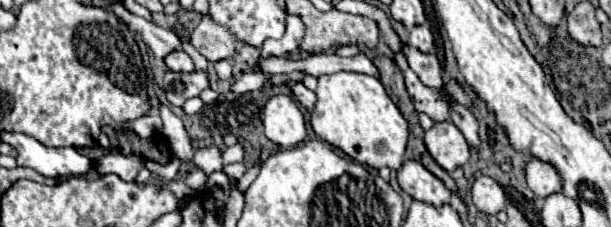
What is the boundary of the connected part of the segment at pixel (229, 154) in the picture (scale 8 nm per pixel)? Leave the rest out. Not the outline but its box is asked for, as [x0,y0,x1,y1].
[222,143,244,165]

